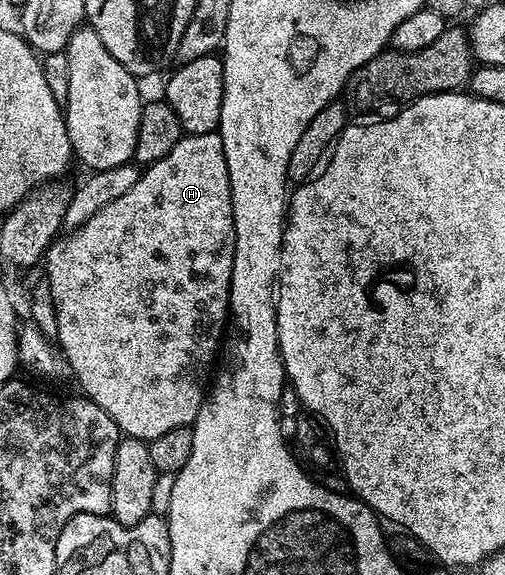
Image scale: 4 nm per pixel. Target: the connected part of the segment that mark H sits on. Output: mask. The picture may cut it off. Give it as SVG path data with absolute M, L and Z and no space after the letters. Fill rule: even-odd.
M217 132L183 135L172 146L164 158L149 165L139 175L136 186L128 194L108 202L104 210L92 214L88 222L80 227L59 235L51 244L44 257L44 277L51 288L52 302L56 316L56 344L66 359L69 371L78 379L81 395L96 402L112 422L116 422L123 437L131 436L147 442L168 434L168 430L193 425L198 416L202 401L206 398L208 381L224 340L224 329L228 324L230 310L230 279L232 278L232 258L234 257L234 219L232 218L232 190L228 178L228 162L224 158L224 142Z

